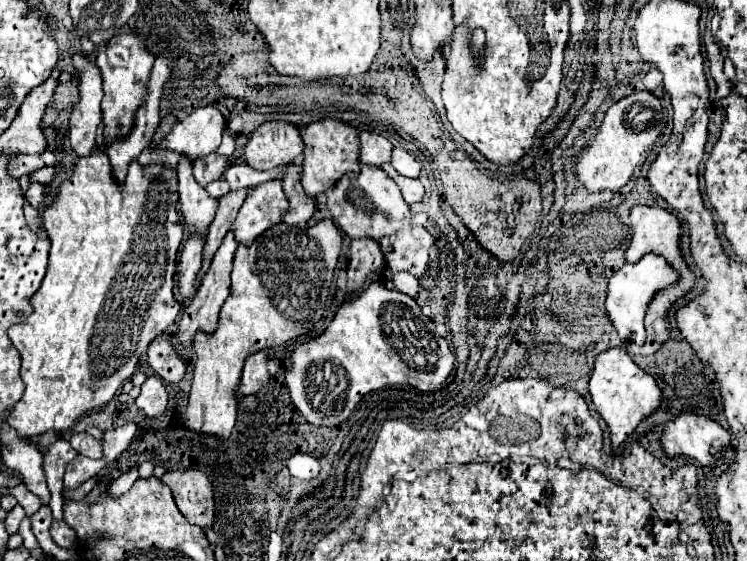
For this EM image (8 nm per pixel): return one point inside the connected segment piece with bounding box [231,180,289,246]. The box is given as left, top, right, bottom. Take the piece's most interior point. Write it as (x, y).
(265, 206)

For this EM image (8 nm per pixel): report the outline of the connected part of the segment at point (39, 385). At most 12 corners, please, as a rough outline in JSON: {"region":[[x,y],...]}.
{"region":[[99,148],[9,330],[21,440],[107,404],[173,298],[177,178]]}

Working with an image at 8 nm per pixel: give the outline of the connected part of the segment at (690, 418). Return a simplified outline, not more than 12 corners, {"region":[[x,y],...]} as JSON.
{"region":[[687,412],[661,436],[671,458],[701,466],[723,458],[731,434]]}

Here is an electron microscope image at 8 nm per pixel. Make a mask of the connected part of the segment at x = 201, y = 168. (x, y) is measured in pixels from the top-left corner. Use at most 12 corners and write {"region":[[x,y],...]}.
{"region":[[219,154],[193,162],[199,186],[221,180],[227,158]]}

